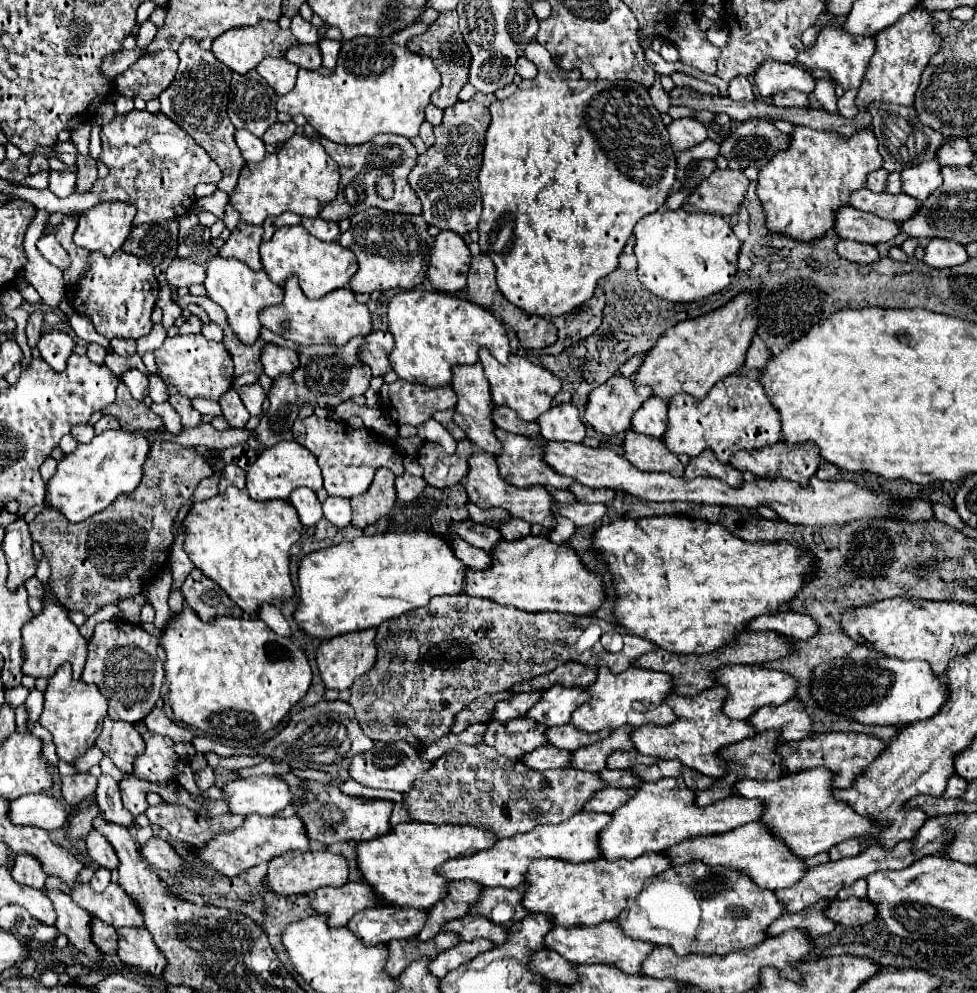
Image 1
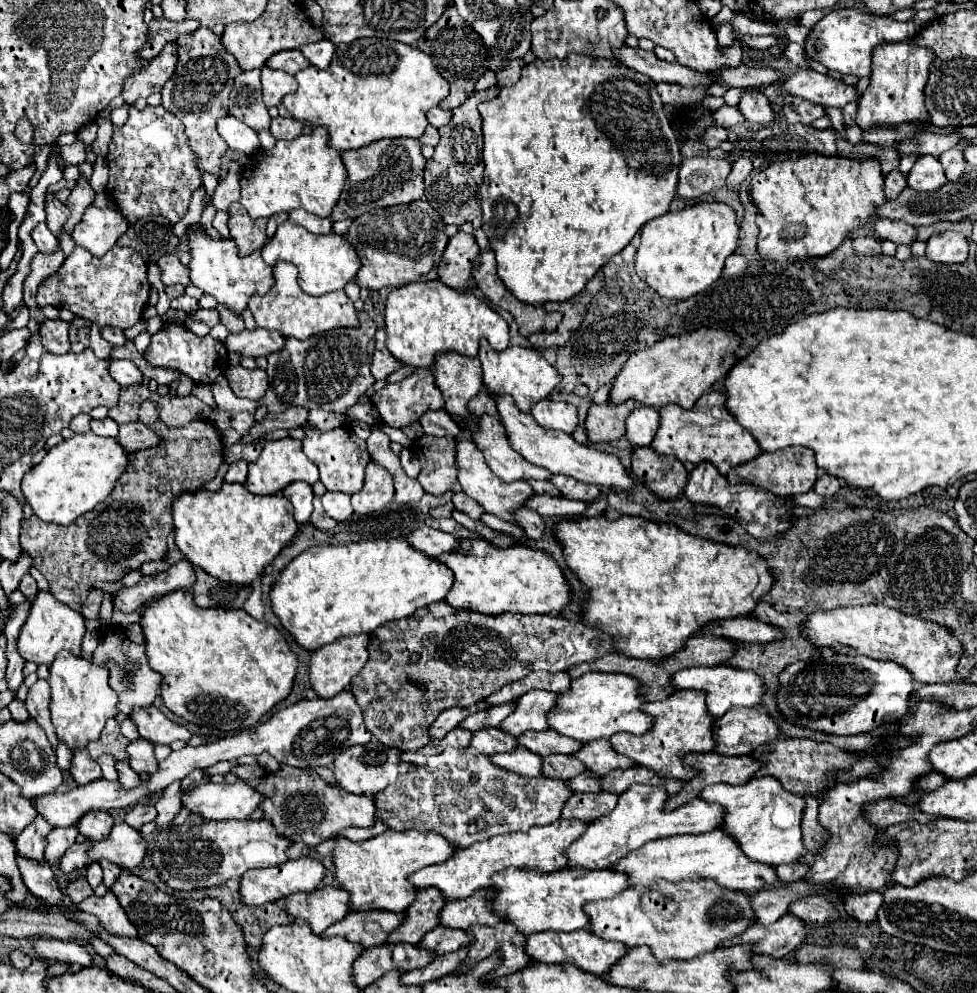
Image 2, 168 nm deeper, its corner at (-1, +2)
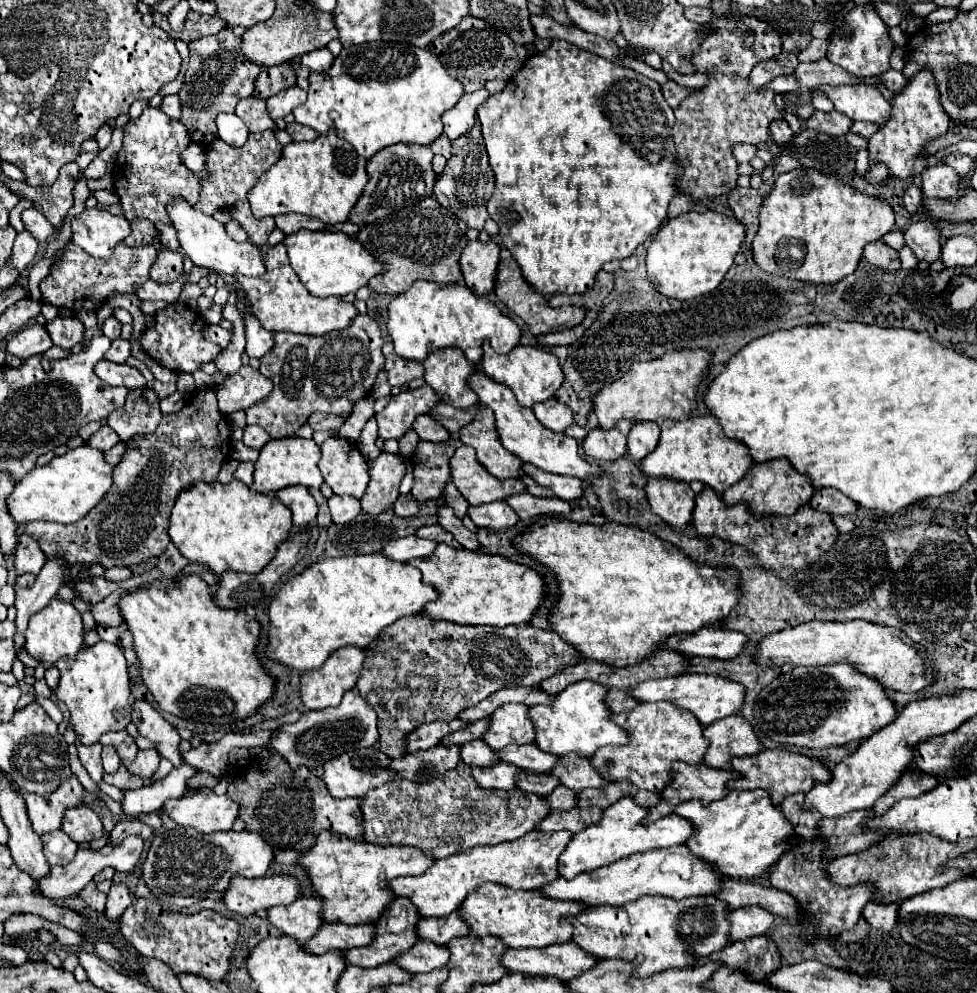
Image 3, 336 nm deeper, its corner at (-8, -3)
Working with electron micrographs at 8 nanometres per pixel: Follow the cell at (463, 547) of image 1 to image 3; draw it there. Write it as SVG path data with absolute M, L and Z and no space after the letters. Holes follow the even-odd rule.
M412 535L412 537L394 539L394 541L386 543L382 553L394 561L406 563L406 561L412 561L416 557L428 557L428 555L432 555L434 549L436 549L436 543L432 543L430 539L420 539L420 537Z

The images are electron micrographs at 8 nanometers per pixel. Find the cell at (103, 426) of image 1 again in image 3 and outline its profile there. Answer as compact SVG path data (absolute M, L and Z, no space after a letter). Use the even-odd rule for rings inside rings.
M102 425L88 441L88 445L100 449L100 451L108 451L112 445L116 445L120 441L120 437L116 435L116 431L112 431L108 425Z

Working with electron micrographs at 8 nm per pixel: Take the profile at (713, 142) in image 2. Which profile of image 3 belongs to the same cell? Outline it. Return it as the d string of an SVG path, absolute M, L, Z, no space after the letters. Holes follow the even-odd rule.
M738 143L736 147L732 147L732 155L738 159L738 163L748 163L756 155L756 147L746 145L746 143Z

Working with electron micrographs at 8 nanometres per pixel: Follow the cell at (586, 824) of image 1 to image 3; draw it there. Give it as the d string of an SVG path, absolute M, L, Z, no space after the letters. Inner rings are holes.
M530 831L528 835L512 841L498 843L492 847L472 847L472 851L464 851L452 855L448 859L438 859L424 875L416 877L396 877L390 881L390 889L396 897L408 897L420 911L422 917L444 917L450 915L464 903L468 891L480 887L486 881L502 883L512 889L540 889L560 877L558 859L560 851L568 845L568 831L548 833L548 831Z

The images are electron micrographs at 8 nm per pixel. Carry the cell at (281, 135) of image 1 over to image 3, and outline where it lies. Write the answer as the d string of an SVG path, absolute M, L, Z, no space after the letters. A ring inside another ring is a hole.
M288 123L286 125L286 133L292 137L292 141L312 141L318 137L318 133L306 125L300 125L300 123Z

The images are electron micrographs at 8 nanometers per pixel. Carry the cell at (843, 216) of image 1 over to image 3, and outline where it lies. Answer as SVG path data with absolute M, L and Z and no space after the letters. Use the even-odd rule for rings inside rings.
M918 221L904 229L906 245L920 261L936 261L940 259L940 231L932 221Z

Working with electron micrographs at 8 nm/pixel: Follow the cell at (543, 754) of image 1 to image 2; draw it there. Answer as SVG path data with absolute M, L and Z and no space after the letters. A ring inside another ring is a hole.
M519 748L503 754L493 754L491 764L527 778L541 776L541 758L537 758L537 754L529 754L527 750L519 750Z

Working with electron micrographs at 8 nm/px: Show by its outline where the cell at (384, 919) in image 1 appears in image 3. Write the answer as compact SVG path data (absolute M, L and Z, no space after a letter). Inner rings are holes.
M326 923L306 945L304 949L316 955L328 953L330 949L348 949L348 947L366 947L366 943L372 943L372 935L376 933L374 923L364 923L364 925L346 925L346 923Z

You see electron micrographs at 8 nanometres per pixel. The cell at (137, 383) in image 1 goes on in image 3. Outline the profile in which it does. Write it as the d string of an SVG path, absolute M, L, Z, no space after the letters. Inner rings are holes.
M102 359L98 365L96 365L96 375L108 383L108 385L122 385L122 387L128 387L128 389L144 389L146 387L146 379L144 375L136 369L136 367L130 367L128 363L110 363L106 359Z

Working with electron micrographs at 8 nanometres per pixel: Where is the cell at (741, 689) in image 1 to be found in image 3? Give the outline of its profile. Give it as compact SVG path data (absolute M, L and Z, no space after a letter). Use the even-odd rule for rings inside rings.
M684 673L678 677L666 677L656 681L644 681L638 687L630 691L636 699L642 703L656 703L656 701L672 701L678 707L684 707L700 719L700 723L706 727L722 717L736 715L744 707L744 687L732 679L724 679L720 675L696 675L696 673Z

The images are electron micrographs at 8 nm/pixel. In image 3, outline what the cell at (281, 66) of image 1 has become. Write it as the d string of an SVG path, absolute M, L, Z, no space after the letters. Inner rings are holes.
M292 85L284 91L280 91L280 95L274 95L272 99L266 101L268 105L268 115L272 119L278 119L278 117L286 117L288 113L292 113L294 107L302 105L306 101L306 91L300 89L298 85Z

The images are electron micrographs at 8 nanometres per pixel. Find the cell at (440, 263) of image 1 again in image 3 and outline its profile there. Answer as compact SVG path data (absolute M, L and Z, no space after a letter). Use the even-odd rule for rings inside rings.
M470 241L460 257L464 283L476 295L484 295L494 287L494 275L500 261L500 245Z

